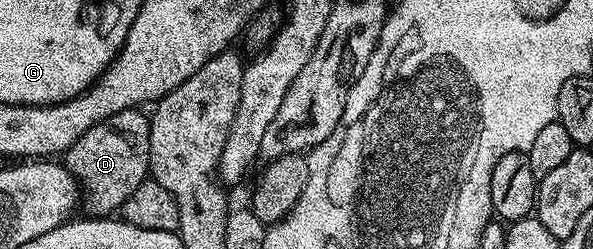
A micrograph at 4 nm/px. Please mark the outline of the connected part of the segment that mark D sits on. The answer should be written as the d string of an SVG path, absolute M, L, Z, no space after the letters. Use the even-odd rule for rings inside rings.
M140 108L124 109L95 123L63 154L63 164L83 190L83 205L93 215L113 215L121 204L149 177L151 131L149 117Z

